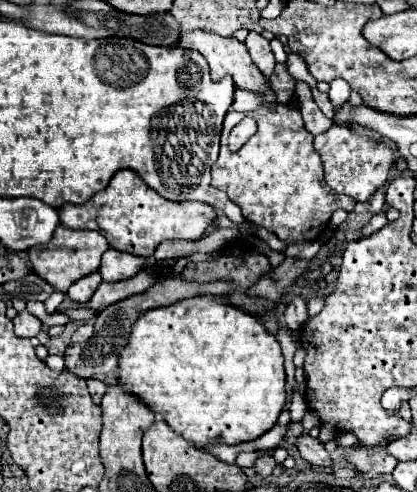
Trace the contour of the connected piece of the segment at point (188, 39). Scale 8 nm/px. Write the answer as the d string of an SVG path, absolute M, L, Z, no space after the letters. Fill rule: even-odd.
M186 30L182 32L180 40L178 40L178 46L180 48L188 48L188 50L196 50L200 52L208 64L210 64L210 74L214 80L226 76L226 74L232 74L234 78L234 84L238 88L244 88L244 90L252 90L252 92L262 92L266 94L266 100L264 100L264 106L274 106L276 104L276 96L274 92L270 90L270 84L264 80L262 72L254 66L248 50L246 50L246 44L244 42L238 42L234 36L230 38L224 38L220 34L210 34L212 30Z

